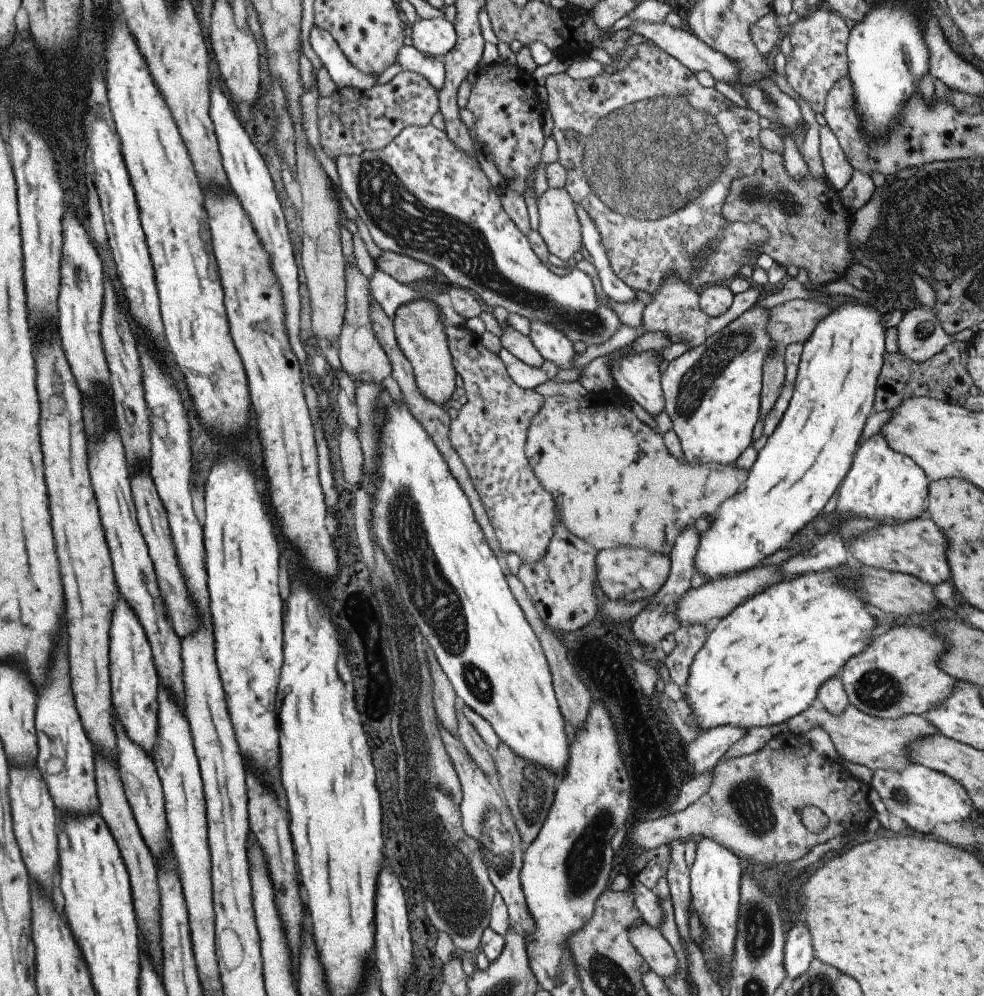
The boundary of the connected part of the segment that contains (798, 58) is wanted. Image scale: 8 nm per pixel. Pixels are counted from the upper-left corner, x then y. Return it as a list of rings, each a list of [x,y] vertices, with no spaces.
[[[810,10],[787,28],[792,44],[791,57],[785,68],[789,86],[804,100],[815,114],[824,114],[828,92],[848,72],[848,38],[850,30],[844,17],[835,11]]]

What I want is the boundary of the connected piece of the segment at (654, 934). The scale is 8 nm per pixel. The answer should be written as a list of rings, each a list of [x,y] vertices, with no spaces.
[[[642,922],[638,928],[630,928],[628,936],[640,957],[658,976],[664,979],[680,972],[676,952],[658,929]]]

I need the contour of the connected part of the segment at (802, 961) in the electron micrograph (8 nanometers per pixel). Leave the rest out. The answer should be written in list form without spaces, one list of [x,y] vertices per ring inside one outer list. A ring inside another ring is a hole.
[[[798,920],[788,932],[784,945],[784,970],[788,978],[798,978],[808,970],[812,962],[812,948],[810,948],[810,934],[808,928]]]

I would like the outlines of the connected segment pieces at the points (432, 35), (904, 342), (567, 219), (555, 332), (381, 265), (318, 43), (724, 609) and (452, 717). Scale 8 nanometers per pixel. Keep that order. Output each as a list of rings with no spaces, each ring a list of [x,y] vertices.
[[[442,18],[422,19],[409,26],[408,35],[422,54],[444,58],[456,46],[454,23]]]
[[[922,305],[908,309],[896,330],[899,350],[914,362],[926,362],[952,343],[952,336],[942,328],[934,310]]]
[[[565,187],[548,188],[537,197],[538,230],[554,261],[565,263],[582,250],[576,204]]]
[[[540,320],[530,322],[528,340],[538,349],[545,361],[552,362],[559,370],[574,369],[576,351],[573,342],[570,342],[558,328]]]
[[[382,252],[381,256],[374,259],[374,264],[378,270],[386,272],[388,276],[392,276],[394,280],[398,280],[400,284],[410,284],[424,278],[434,278],[438,274],[436,268],[418,262],[409,256],[396,254],[394,252]]]
[[[314,25],[310,31],[309,41],[338,88],[352,87],[365,91],[376,84],[376,74],[366,74],[352,66],[330,32]]]
[[[762,566],[762,568],[753,568],[737,575],[726,578],[715,579],[706,582],[700,588],[688,590],[682,598],[676,602],[676,618],[681,624],[703,624],[709,626],[710,623],[718,621],[722,617],[729,615],[740,603],[756,596],[760,591],[766,589],[769,585],[774,585],[784,579],[784,574],[779,566]]]
[[[428,646],[425,649],[430,674],[432,675],[434,710],[436,710],[440,722],[442,722],[442,726],[450,734],[459,738],[458,718],[456,718],[456,706],[459,704],[458,696],[446,673],[442,670],[438,659],[434,656],[434,652]]]

